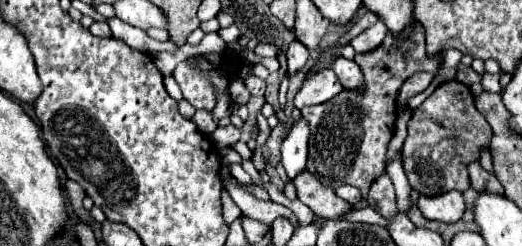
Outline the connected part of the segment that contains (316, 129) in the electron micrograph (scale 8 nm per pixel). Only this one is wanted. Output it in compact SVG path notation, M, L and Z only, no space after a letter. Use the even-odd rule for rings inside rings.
M417 21L407 25L397 37L387 31L377 49L355 55L365 77L361 89L343 89L323 105L301 109L301 115L311 123L307 169L325 187L337 189L343 183L355 185L361 197L367 199L371 183L387 173L387 145L395 131L397 93L411 75L419 71L435 73L441 63L441 53L427 57L425 47L425 29ZM387 41L391 41L391 45Z

